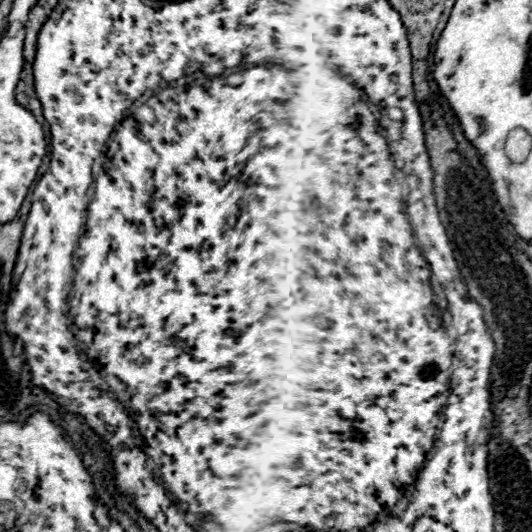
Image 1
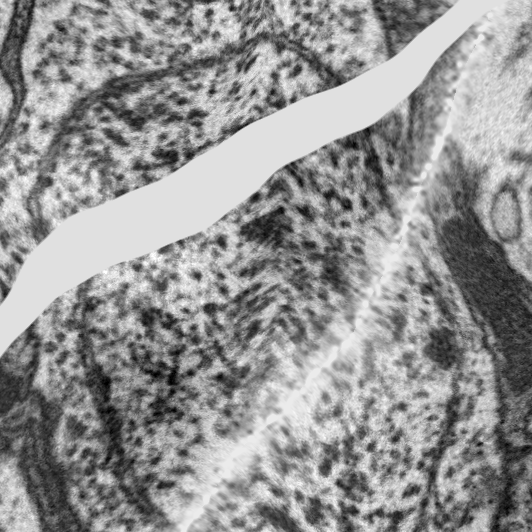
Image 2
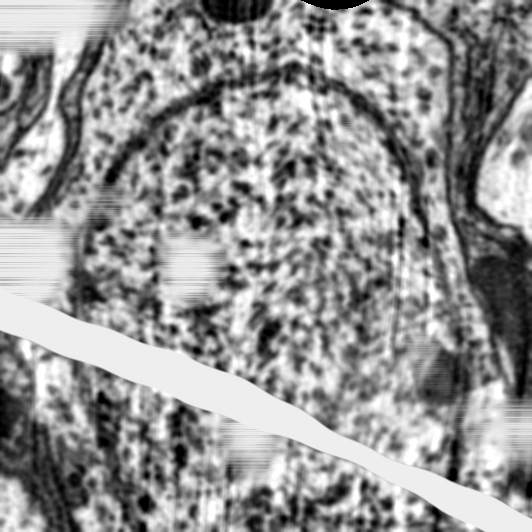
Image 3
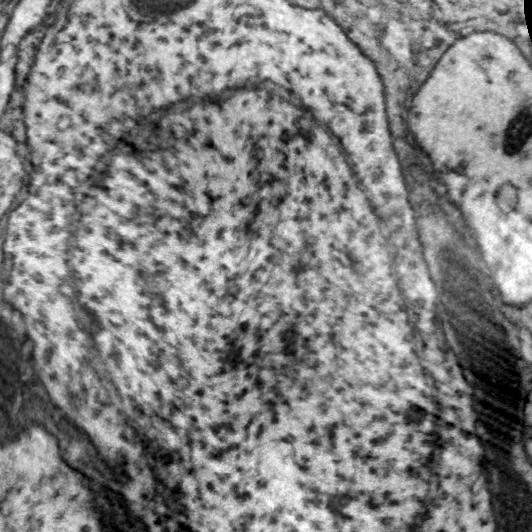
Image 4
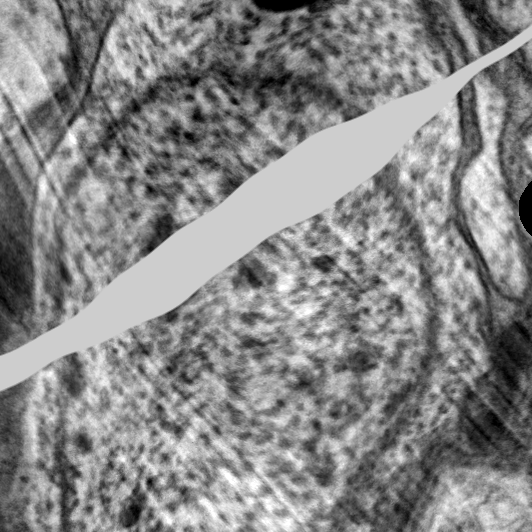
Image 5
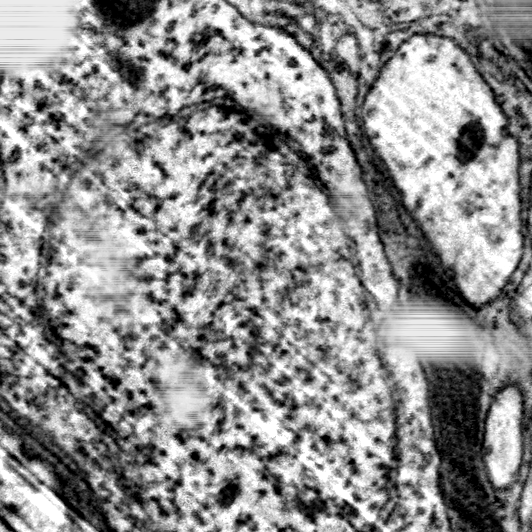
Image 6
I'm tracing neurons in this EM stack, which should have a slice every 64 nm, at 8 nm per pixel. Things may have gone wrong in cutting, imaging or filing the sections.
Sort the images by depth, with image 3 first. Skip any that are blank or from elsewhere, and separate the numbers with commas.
3, 2, 5, 1, 4, 6

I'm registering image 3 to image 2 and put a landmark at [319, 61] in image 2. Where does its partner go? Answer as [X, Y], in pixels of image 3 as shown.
[382, 121]

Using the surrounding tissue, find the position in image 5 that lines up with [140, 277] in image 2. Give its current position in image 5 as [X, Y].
[379, 322]

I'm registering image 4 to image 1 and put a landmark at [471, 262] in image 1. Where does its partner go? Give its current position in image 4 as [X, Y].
[454, 313]

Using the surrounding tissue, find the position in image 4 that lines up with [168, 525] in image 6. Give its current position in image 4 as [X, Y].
[208, 517]

